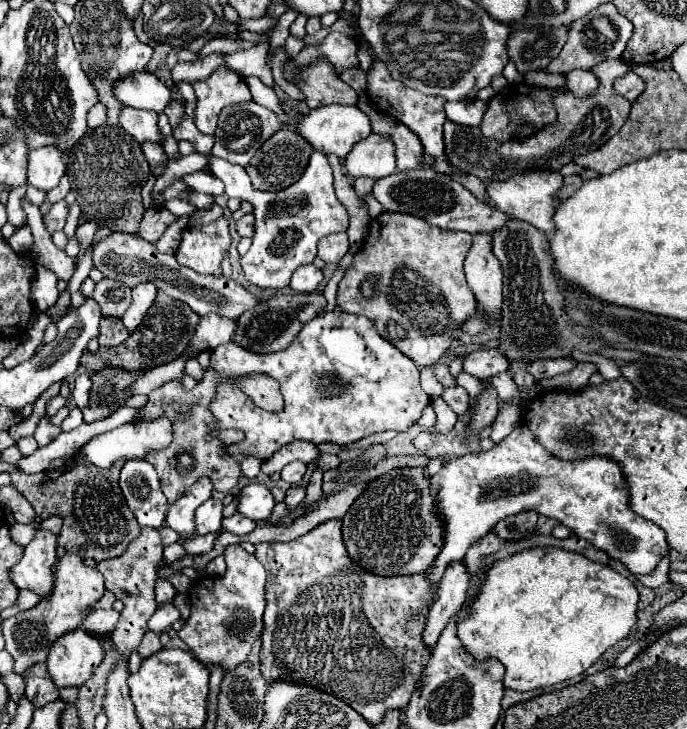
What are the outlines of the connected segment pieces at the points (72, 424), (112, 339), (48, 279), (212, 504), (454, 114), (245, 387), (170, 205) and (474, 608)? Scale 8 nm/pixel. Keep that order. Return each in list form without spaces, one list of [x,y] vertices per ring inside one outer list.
[[[73,406],[73,408],[71,408],[71,412],[69,412],[69,416],[63,420],[61,428],[63,428],[63,430],[73,430],[73,428],[77,428],[81,422],[83,422],[83,414],[81,414],[81,408]]]
[[[103,318],[101,320],[101,336],[99,336],[101,346],[119,346],[127,338],[129,338],[129,332],[121,324],[121,320],[117,320],[117,318]]]
[[[37,266],[37,274],[35,274],[35,280],[31,284],[31,300],[33,300],[35,308],[45,312],[57,302],[57,298],[59,298],[57,276],[51,270]]]
[[[209,498],[207,502],[203,502],[199,510],[195,510],[195,534],[191,534],[191,538],[215,534],[221,528],[223,520],[221,512],[223,512],[223,502],[219,498]]]
[[[473,98],[471,102],[445,102],[445,116],[447,120],[455,124],[465,124],[465,126],[479,126],[483,120],[483,114],[487,110],[487,104],[479,98]]]
[[[249,374],[247,378],[239,378],[239,388],[263,410],[279,412],[283,408],[279,382],[267,374]]]
[[[173,198],[164,203],[165,208],[171,213],[182,216],[182,215],[192,215],[197,212],[199,209],[195,206],[189,204],[188,202],[183,202],[178,198]]]
[[[535,546],[535,550],[523,550],[519,554],[511,554],[511,558],[503,558],[499,562],[495,562],[491,566],[491,570],[487,572],[487,578],[481,586],[481,592],[477,594],[475,602],[471,604],[471,616],[465,618],[463,622],[459,622],[457,626],[457,634],[459,634],[459,640],[463,642],[463,646],[477,658],[477,660],[485,660],[485,658],[491,658],[495,656],[503,666],[505,666],[505,688],[513,688],[513,690],[519,690],[519,692],[525,692],[525,690],[543,690],[547,686],[555,686],[555,684],[561,684],[569,678],[575,678],[579,676],[581,672],[585,672],[609,646],[617,644],[619,640],[627,638],[629,636],[629,630],[633,628],[633,624],[637,622],[637,602],[639,602],[639,592],[635,588],[635,584],[621,576],[619,572],[615,572],[613,568],[605,566],[605,564],[599,564],[599,562],[591,562],[589,558],[585,558],[583,554],[579,552],[569,552],[569,550],[563,550],[563,548],[553,548],[553,546]]]

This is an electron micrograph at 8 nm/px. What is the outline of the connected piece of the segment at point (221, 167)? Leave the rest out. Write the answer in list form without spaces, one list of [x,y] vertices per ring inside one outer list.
[[[313,152],[303,176],[285,190],[255,190],[243,166],[225,162],[221,158],[209,158],[209,168],[215,178],[225,184],[225,194],[253,204],[255,234],[253,244],[245,256],[241,256],[241,268],[247,280],[259,288],[285,290],[291,274],[301,264],[311,264],[317,256],[317,242],[323,236],[345,232],[349,226],[349,214],[337,200],[333,190],[333,172],[323,152]]]

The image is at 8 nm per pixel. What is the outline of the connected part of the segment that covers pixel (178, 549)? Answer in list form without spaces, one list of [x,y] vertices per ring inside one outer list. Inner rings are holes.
[[[175,542],[175,544],[167,546],[167,548],[163,548],[163,562],[175,562],[175,560],[179,560],[183,556],[185,556],[185,550],[183,550],[181,542]]]

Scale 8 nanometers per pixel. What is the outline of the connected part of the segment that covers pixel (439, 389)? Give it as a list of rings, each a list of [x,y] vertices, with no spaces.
[[[425,366],[423,370],[421,370],[421,388],[431,396],[431,398],[437,398],[437,396],[441,396],[443,394],[443,384],[435,378],[435,374],[433,374],[433,366]]]

